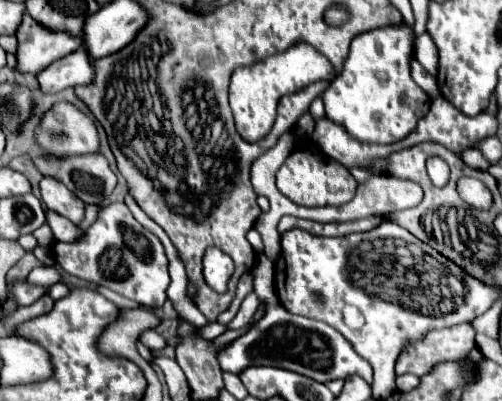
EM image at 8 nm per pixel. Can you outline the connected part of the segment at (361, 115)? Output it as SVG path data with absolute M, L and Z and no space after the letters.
M407 24L365 32L353 38L341 74L321 96L327 118L343 126L355 140L369 144L393 144L411 134L431 104L431 98L411 80L411 50L413 30Z

